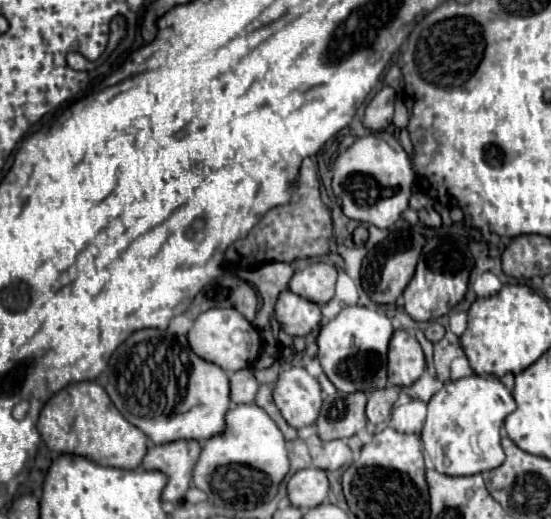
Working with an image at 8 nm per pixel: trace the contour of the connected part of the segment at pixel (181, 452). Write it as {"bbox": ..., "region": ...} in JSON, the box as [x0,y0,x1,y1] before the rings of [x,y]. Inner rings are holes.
{"bbox":[142,440,200,502],"region":[[[176,440],[160,446],[152,446],[142,460],[146,470],[160,470],[168,476],[168,484],[162,492],[162,500],[180,502],[192,484],[192,470],[200,456],[200,444],[196,440]]]}

